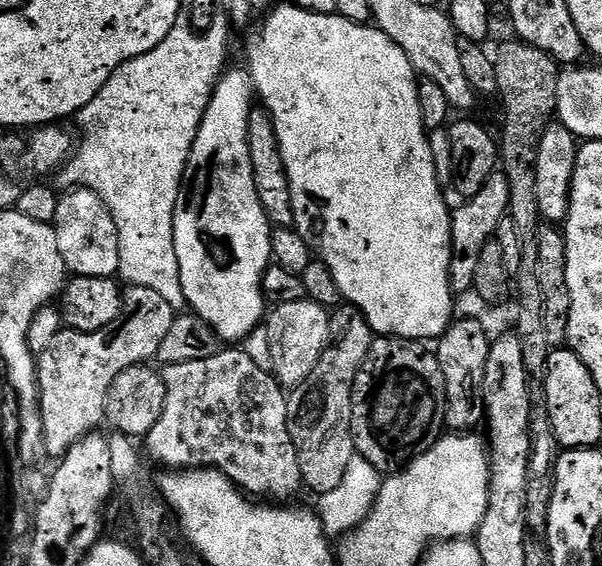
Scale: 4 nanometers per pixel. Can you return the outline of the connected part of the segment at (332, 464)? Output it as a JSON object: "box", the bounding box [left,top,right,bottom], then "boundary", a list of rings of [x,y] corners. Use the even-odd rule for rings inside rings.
{"box":[287,304,376,495],"boundary":[[[343,304],[331,314],[331,338],[330,342],[324,349],[320,359],[310,367],[306,372],[307,379],[296,388],[295,391],[290,391],[287,399],[287,423],[289,424],[289,432],[293,436],[293,444],[297,448],[297,460],[301,464],[301,476],[303,477],[303,485],[309,491],[315,490],[316,495],[324,494],[325,492],[333,492],[333,488],[337,488],[337,484],[341,484],[341,480],[345,477],[345,468],[349,468],[349,460],[357,457],[355,453],[355,441],[353,440],[353,432],[351,431],[351,393],[355,390],[355,377],[361,368],[361,364],[365,364],[365,356],[369,356],[369,348],[374,344],[376,335],[373,333],[371,325],[365,320],[365,316],[350,304]]]}

